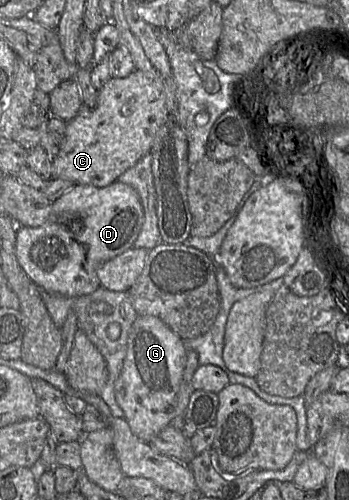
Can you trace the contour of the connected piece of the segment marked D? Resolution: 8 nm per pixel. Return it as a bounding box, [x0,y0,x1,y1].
[16,180,144,298]

